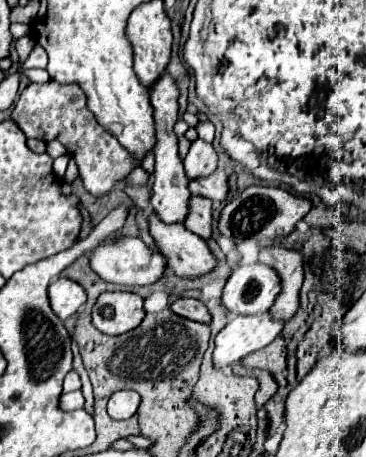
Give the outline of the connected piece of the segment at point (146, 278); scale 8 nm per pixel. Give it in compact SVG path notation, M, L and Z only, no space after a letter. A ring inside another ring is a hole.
M118 237L118 239L106 239L100 243L100 247L94 251L94 257L90 261L92 271L108 281L118 285L130 285L130 287L144 287L156 283L168 269L168 261L162 253L152 251L144 245L140 237Z

